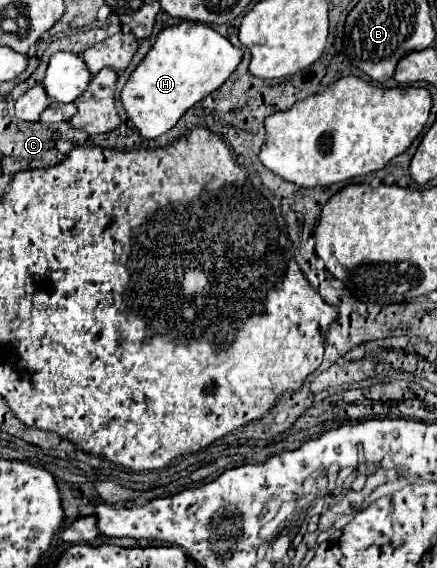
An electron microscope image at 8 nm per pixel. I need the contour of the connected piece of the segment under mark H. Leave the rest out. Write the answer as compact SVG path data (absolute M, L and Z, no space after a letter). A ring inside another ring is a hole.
M181 21L177 25L165 27L159 31L149 53L129 75L121 91L123 109L139 129L141 137L157 139L159 135L167 133L189 107L223 85L239 65L241 57L243 51L233 47L209 25Z

